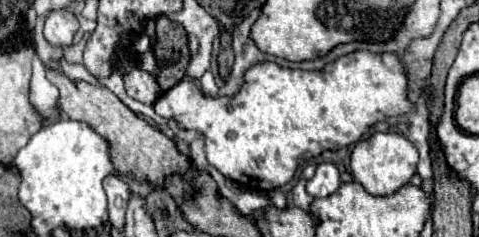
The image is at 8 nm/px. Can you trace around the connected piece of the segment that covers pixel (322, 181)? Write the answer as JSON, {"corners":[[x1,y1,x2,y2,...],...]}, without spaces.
{"corners":[[321,163,315,171,315,177,307,181,307,193,311,197,329,197,339,189,339,171,333,163]]}

